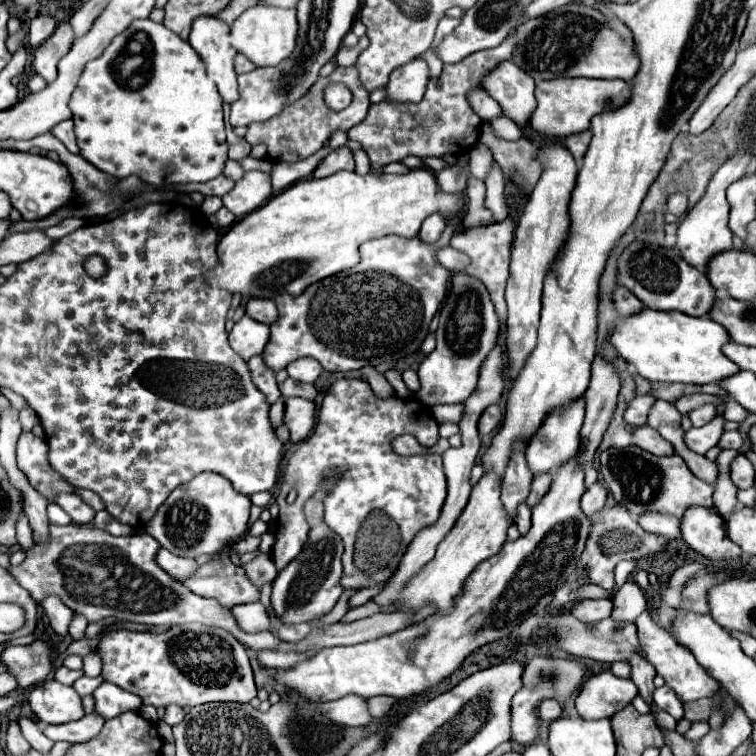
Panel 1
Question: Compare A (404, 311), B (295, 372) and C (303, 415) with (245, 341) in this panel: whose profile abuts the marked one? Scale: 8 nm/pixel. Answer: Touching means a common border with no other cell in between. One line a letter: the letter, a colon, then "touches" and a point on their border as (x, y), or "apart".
A: touches (268, 339)
B: apart
C: apart

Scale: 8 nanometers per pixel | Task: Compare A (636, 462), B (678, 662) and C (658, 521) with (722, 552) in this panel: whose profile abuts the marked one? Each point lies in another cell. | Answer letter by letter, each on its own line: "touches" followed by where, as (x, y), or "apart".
A: touches (693, 506)
B: apart
C: touches (679, 526)

